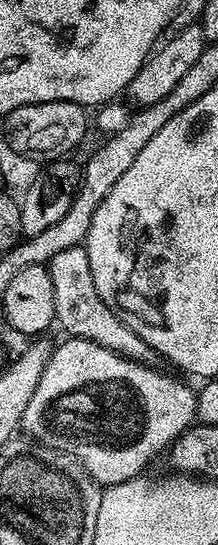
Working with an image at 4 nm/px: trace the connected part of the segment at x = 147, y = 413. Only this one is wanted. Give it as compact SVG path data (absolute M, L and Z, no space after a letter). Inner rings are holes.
M64 338L60 345L52 348L46 370L42 370L42 378L38 378L34 394L30 394L22 421L23 431L73 456L97 485L111 486L137 479L143 473L140 471L164 447L165 451L181 434L193 427L196 420L194 388L158 369L128 360L106 346L98 346L98 342Z

